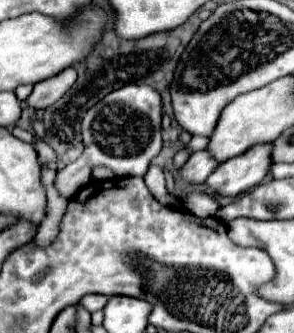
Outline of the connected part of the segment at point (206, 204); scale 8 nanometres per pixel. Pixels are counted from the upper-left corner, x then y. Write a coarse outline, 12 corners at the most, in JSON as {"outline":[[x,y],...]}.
{"outline":[[190,193],[184,207],[196,217],[214,217],[218,203]]}

